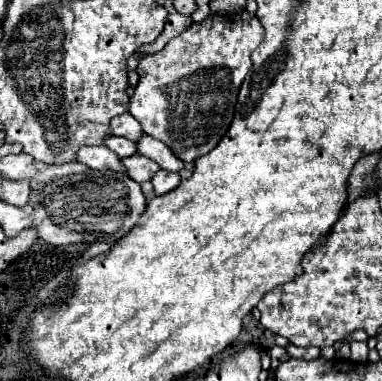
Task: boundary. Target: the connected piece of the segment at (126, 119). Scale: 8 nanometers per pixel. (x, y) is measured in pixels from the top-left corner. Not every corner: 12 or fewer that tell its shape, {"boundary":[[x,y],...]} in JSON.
{"boundary":[[128,112],[114,118],[112,134],[132,142],[144,136],[142,126]]}

